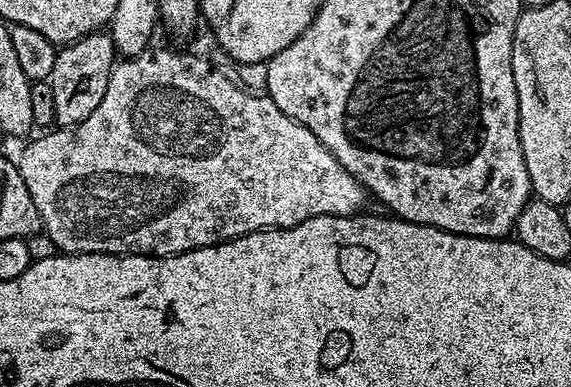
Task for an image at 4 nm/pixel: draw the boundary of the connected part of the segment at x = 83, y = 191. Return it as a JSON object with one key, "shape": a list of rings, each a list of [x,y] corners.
{"shape":[[[148,48],[142,50],[139,54],[135,54],[132,58],[123,58],[116,61],[109,76],[105,94],[97,105],[97,108],[93,109],[93,112],[89,114],[87,119],[81,120],[75,126],[65,126],[52,129],[50,132],[40,133],[43,135],[40,138],[33,139],[24,148],[23,155],[17,158],[21,180],[25,180],[25,188],[29,188],[29,196],[33,196],[33,204],[37,204],[37,212],[43,221],[43,230],[45,234],[51,237],[51,242],[55,245],[54,249],[56,251],[65,254],[146,254],[156,258],[167,258],[171,254],[184,254],[202,246],[215,246],[219,242],[227,242],[231,238],[240,238],[258,230],[284,230],[287,226],[296,226],[313,216],[345,216],[346,214],[353,214],[364,209],[363,198],[365,199],[365,191],[363,185],[349,172],[345,172],[345,168],[341,168],[341,164],[331,155],[329,148],[325,148],[325,144],[321,144],[321,140],[317,140],[317,136],[313,136],[313,132],[309,132],[309,128],[305,128],[301,124],[297,124],[297,120],[285,116],[285,112],[281,112],[281,108],[277,108],[277,104],[273,104],[273,100],[268,98],[266,93],[244,90],[238,82],[233,81],[220,67],[218,70],[213,63],[206,62],[205,59],[198,58],[195,54],[178,54],[175,50],[155,49]]]}

